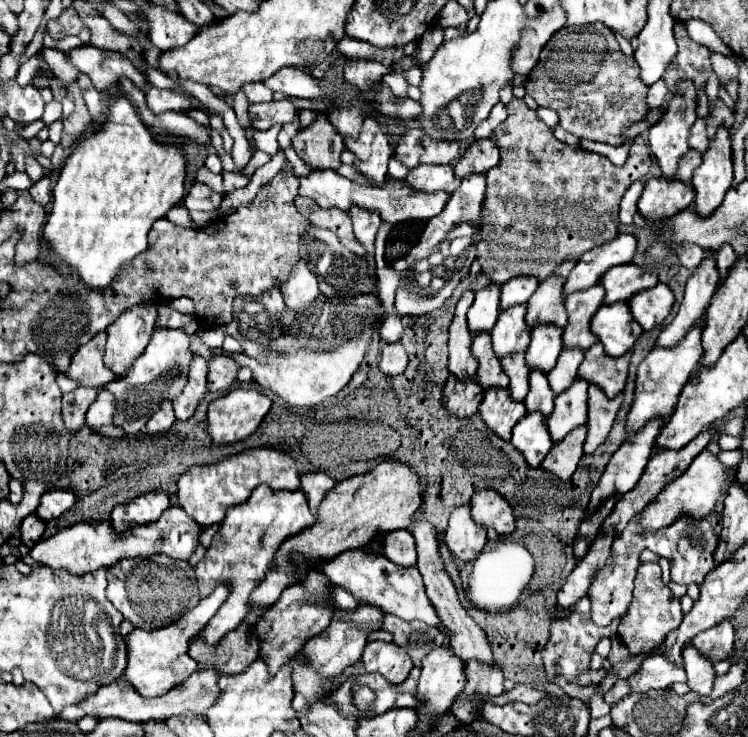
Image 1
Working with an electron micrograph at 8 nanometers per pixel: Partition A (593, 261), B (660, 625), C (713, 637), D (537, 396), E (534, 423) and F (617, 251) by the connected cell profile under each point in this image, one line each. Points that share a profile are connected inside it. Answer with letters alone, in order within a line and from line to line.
A F
B
C
D
E

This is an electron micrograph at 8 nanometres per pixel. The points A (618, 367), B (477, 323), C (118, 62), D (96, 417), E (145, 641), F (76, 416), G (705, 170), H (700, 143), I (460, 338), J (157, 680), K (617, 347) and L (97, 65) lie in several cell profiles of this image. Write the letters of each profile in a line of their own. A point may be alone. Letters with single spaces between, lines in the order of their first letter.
A
B
C L
D
E J
F
G
H
I
K

